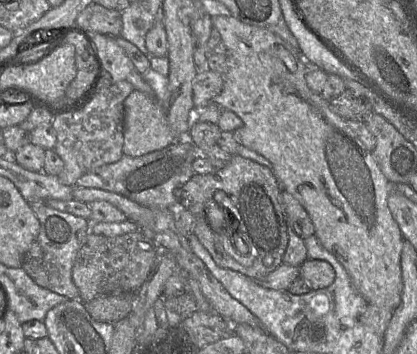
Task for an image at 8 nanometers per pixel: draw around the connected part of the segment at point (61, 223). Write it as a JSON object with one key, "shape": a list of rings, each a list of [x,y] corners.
{"shape":[[[34,202],[30,206],[40,223],[40,231],[24,257],[22,268],[37,285],[68,299],[80,299],[72,279],[72,267],[83,239],[91,232],[90,221],[55,210],[44,202]]]}

